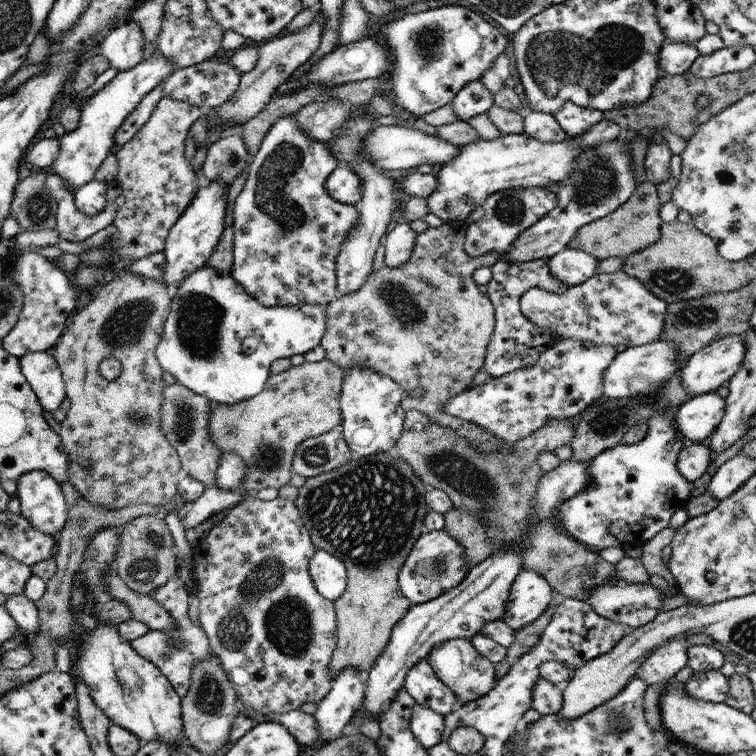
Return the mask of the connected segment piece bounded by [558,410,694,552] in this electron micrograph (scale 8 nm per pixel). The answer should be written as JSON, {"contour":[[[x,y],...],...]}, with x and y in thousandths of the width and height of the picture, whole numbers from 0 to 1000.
{"contour":[[[878,542],[878,545],[873,545],[873,548],[865,548],[856,560],[858,566],[852,582],[847,582],[847,585],[843,585],[839,589],[827,589],[825,583],[819,585],[817,589],[810,590],[810,593],[804,593],[804,595],[799,595],[799,598],[795,598],[788,606],[784,606],[780,610],[780,616],[778,616],[778,643],[772,643],[772,648],[767,648],[762,656],[751,659],[751,661],[738,672],[742,693],[745,696],[743,700],[754,712],[759,712],[759,714],[769,717],[772,722],[776,722],[778,728],[790,730],[807,724],[821,725],[824,729],[828,722],[851,725],[854,717],[860,717],[873,701],[878,701],[878,698],[884,696],[886,685],[889,685],[897,675],[902,675],[909,669],[918,640],[907,635],[905,630],[901,630],[899,622],[894,619],[894,614],[897,614],[897,601],[899,601],[899,595],[905,593],[906,586],[897,575],[892,552],[893,548],[889,542]]]}

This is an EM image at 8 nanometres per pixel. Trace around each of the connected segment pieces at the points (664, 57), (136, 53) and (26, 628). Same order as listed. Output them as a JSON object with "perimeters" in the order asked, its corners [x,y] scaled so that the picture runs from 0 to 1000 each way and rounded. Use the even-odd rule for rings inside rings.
{"perimeters":[[[[878,53],[870,71],[870,87],[876,99],[897,101],[910,94],[923,71],[919,58],[902,58]]],[[[176,25],[167,26],[148,38],[135,53],[132,63],[146,89],[167,94],[177,90],[190,74],[190,46],[185,32]]],[[[24,786],[11,788],[4,800],[24,827],[28,844],[36,839],[50,839],[50,828],[54,825],[46,796],[32,786]]]]}

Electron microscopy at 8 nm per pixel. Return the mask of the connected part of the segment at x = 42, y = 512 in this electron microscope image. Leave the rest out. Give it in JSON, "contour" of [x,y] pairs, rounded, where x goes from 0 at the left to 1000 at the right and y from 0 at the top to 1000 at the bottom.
{"contour":[[[42,622],[29,630],[21,656],[32,685],[58,706],[77,710],[89,694],[93,671],[78,636],[58,622]]]}

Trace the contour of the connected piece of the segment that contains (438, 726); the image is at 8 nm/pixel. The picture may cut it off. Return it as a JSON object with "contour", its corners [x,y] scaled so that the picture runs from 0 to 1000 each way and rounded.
{"contour":[[[550,930],[542,948],[542,966],[550,979],[562,989],[571,989],[582,981],[589,962],[589,947]]]}

